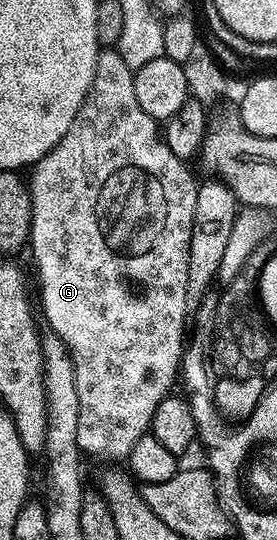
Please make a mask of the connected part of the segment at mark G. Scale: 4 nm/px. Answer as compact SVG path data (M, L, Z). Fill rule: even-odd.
M101 50L97 53L95 74L75 122L63 134L63 138L37 164L32 165L33 181L28 181L29 201L33 203L33 227L29 230L29 239L33 256L37 262L37 272L41 278L41 308L45 311L45 320L49 323L48 331L58 336L69 349L69 357L75 366L75 390L79 390L79 426L77 427L77 445L86 457L121 456L128 457L129 452L150 431L155 406L174 391L173 383L183 368L181 347L185 344L185 317L190 315L187 308L187 274L188 252L191 250L192 219L198 181L193 181L189 173L190 165L180 160L166 146L158 121L145 113L141 105L139 84L135 79L134 69L123 62L115 50Z

